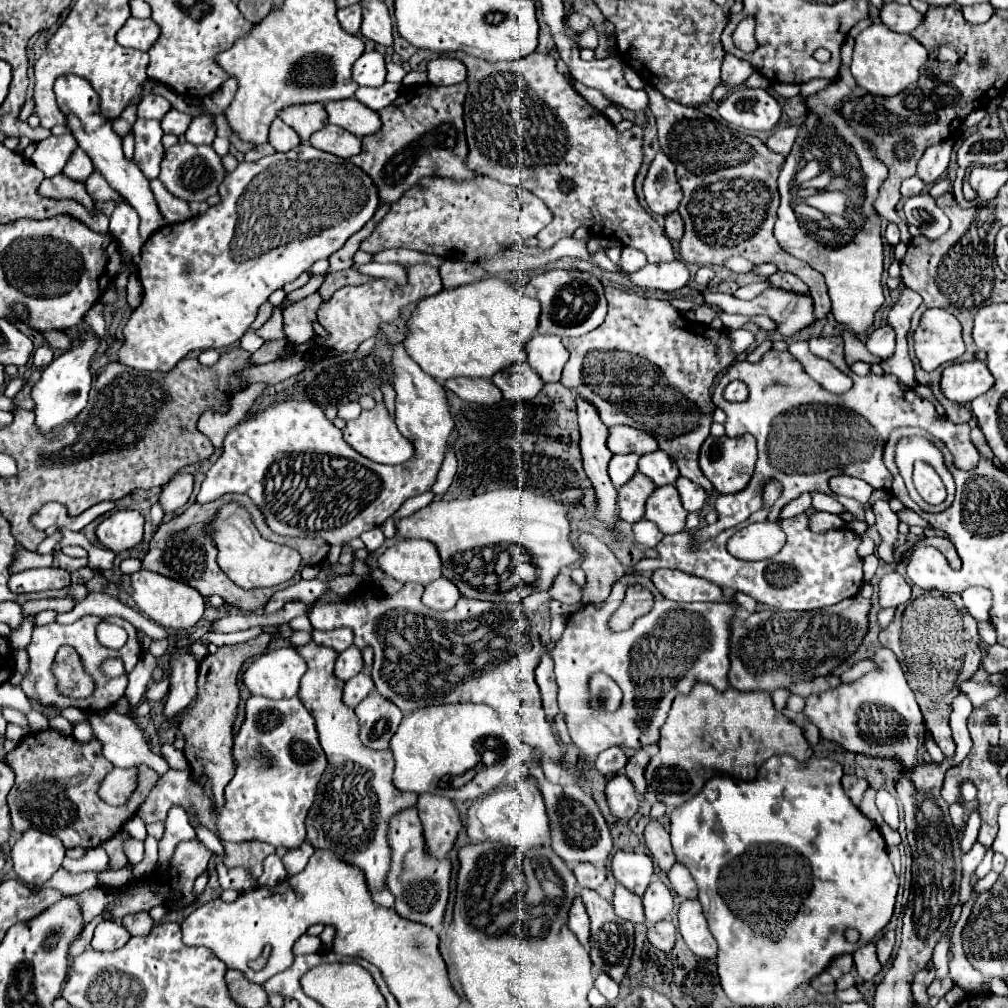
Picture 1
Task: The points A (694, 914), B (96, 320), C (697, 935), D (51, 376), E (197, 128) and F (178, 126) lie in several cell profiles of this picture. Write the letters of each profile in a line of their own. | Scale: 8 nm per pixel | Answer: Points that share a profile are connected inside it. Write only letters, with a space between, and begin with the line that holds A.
A C
B
D
E
F

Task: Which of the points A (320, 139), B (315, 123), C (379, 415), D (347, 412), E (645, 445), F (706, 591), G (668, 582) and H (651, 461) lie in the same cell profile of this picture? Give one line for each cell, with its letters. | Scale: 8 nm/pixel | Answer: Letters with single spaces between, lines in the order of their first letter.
A
B
C
D
E
F G
H

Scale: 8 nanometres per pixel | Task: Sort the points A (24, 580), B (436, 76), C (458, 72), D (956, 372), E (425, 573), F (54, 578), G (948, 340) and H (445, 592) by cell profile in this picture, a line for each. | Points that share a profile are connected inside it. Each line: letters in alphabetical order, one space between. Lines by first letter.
A F
B C
D
E
G
H

